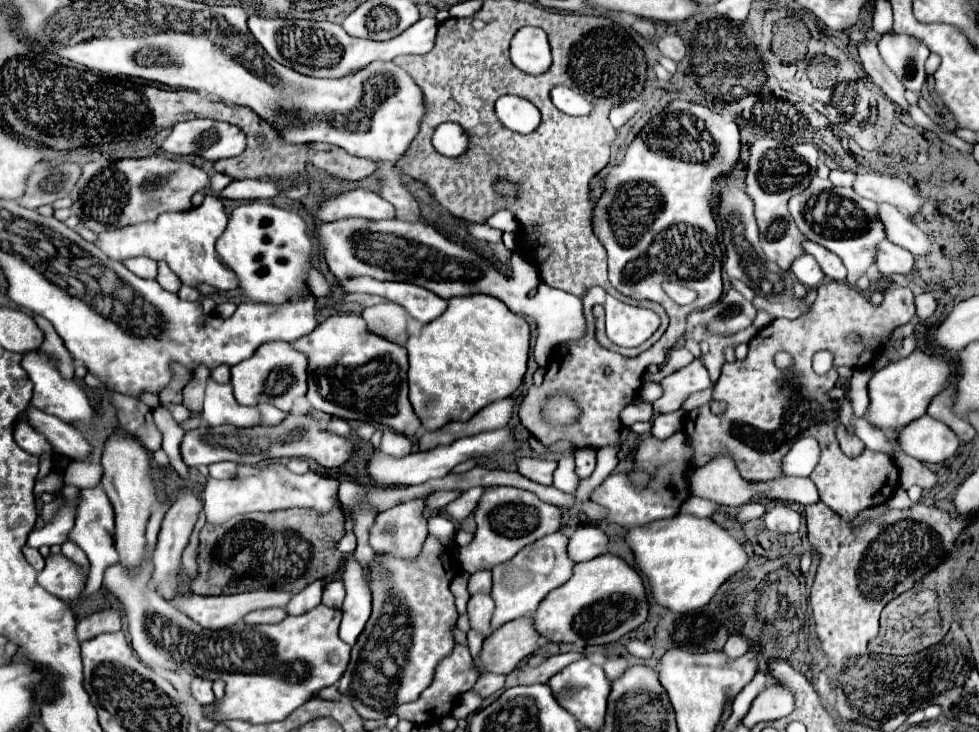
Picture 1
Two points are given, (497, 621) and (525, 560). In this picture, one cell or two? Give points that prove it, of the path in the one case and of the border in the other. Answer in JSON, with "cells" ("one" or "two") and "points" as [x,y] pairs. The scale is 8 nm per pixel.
{"cells":"one","points":[[510,590]]}

